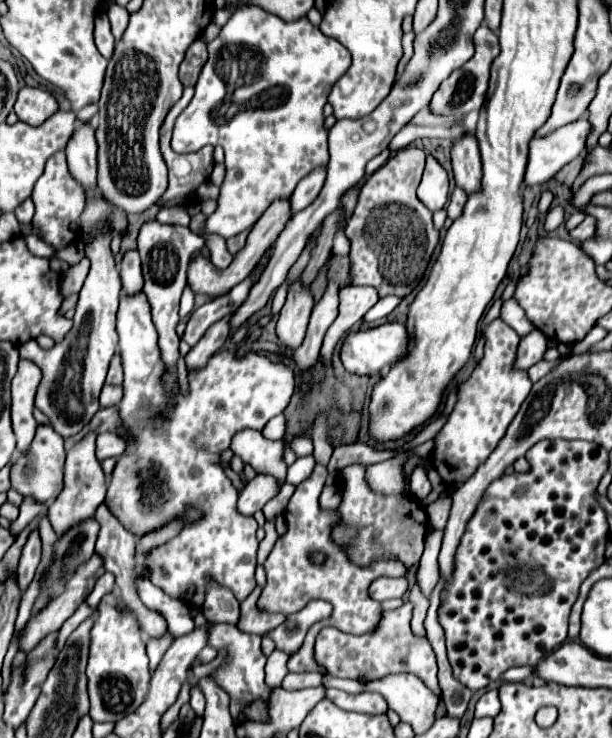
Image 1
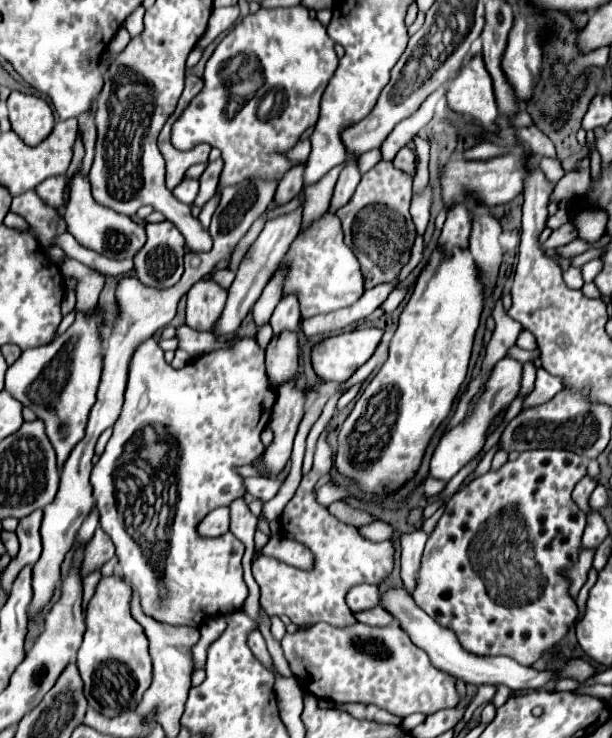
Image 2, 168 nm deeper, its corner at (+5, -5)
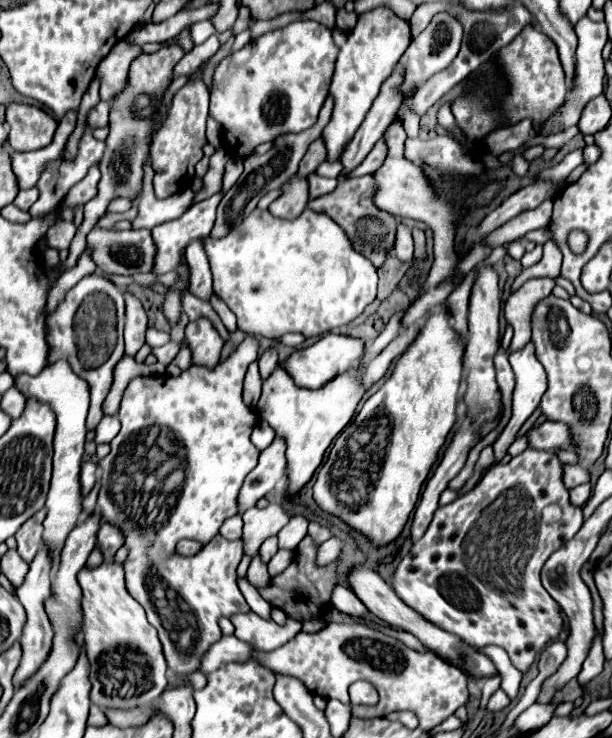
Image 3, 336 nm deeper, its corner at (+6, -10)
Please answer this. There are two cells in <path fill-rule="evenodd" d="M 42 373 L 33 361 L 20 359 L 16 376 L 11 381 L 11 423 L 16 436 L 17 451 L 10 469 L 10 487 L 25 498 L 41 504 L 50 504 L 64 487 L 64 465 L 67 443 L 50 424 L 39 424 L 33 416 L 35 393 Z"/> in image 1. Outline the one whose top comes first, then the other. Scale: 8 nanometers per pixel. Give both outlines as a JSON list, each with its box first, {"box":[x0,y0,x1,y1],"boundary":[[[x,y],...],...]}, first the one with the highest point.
[{"box":[11,359,42,452],"boundary":[[[20,359],[16,376],[11,381],[11,423],[18,452],[27,450],[37,425],[33,416],[35,393],[42,373],[33,361]]]},{"box":[10,424,67,504],"boundary":[[[50,424],[37,425],[34,437],[27,450],[14,455],[10,469],[10,487],[25,498],[41,504],[50,504],[58,498],[64,487],[64,465],[67,443],[59,437]]]}]

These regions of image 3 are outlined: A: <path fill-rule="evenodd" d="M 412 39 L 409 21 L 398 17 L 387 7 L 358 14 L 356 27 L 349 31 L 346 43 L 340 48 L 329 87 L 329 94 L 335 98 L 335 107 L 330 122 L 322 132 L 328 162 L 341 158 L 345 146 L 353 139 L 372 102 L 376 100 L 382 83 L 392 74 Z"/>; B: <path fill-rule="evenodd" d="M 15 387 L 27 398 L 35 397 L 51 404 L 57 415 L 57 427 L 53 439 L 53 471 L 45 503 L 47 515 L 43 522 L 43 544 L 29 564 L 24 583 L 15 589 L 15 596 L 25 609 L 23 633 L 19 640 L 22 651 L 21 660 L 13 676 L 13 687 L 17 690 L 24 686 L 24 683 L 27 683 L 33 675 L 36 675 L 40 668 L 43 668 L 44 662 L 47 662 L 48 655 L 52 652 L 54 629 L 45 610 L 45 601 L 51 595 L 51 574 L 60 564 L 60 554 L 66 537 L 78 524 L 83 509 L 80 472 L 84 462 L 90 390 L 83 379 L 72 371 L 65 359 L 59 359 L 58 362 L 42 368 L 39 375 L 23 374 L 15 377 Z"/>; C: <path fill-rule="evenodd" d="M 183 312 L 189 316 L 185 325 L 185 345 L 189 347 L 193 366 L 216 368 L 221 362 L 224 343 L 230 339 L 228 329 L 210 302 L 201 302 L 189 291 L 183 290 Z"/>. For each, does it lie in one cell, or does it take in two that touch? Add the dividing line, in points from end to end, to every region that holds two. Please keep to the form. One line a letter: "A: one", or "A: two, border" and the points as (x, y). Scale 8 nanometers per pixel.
A: one
B: two, border (43, 543), (47, 550), (52, 570)
C: two, border (189, 322), (197, 318), (206, 318), (217, 331), (223, 343)

